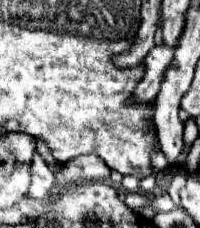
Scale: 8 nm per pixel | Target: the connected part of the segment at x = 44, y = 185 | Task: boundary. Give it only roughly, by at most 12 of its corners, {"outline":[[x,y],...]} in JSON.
{"outline":[[35,154],[31,164],[31,198],[45,198],[55,176],[45,160]]}

